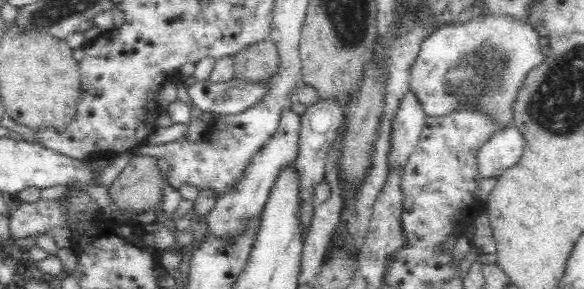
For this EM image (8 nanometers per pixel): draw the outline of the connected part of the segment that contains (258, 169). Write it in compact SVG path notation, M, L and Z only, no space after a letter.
M293 108L284 109L278 119L278 129L266 143L260 147L260 151L252 157L250 163L244 167L242 175L234 181L234 185L228 185L224 193L218 194L214 207L207 213L207 229L214 235L228 236L234 235L242 227L243 220L248 215L258 215L262 213L269 193L274 187L279 173L288 166L291 166L297 158L299 152L299 131L301 128L301 115L298 115Z

